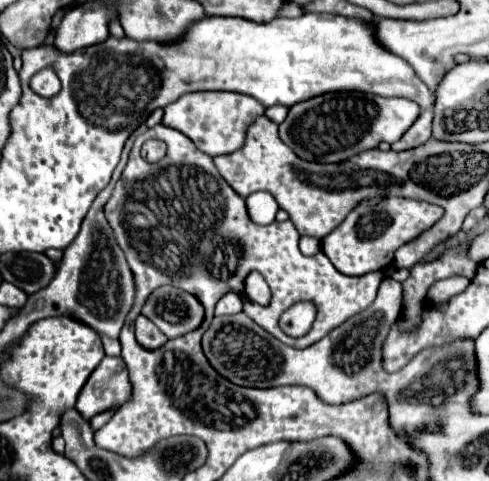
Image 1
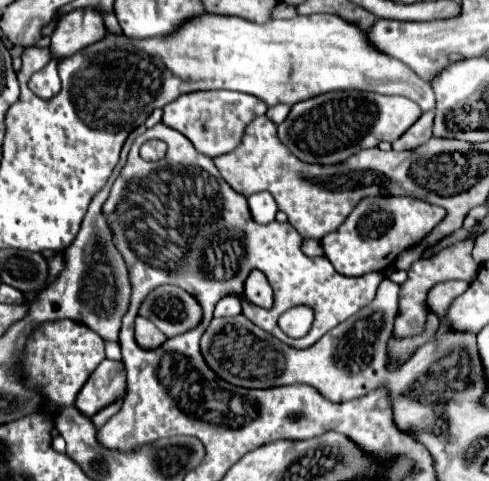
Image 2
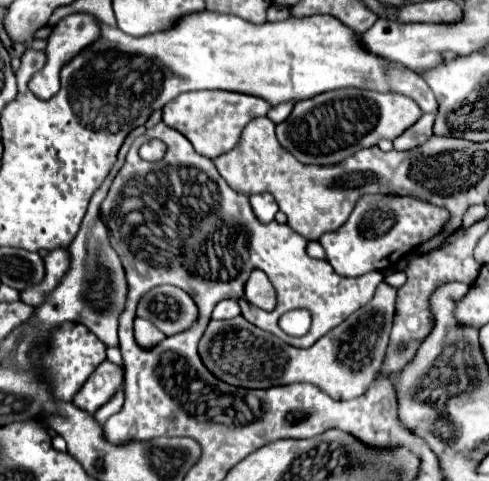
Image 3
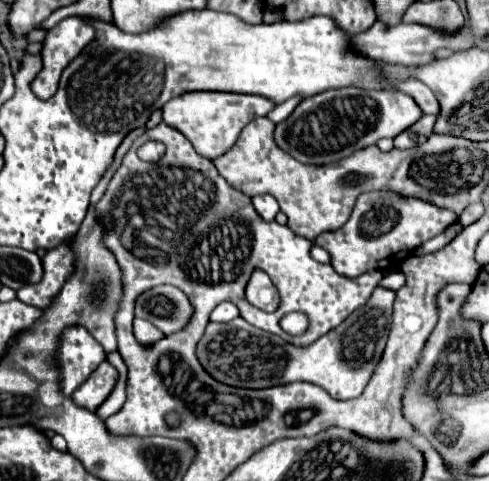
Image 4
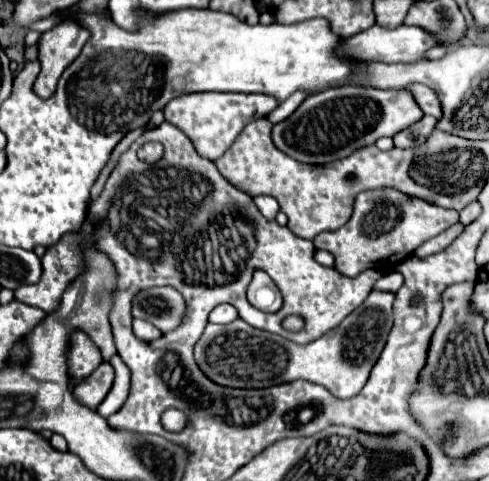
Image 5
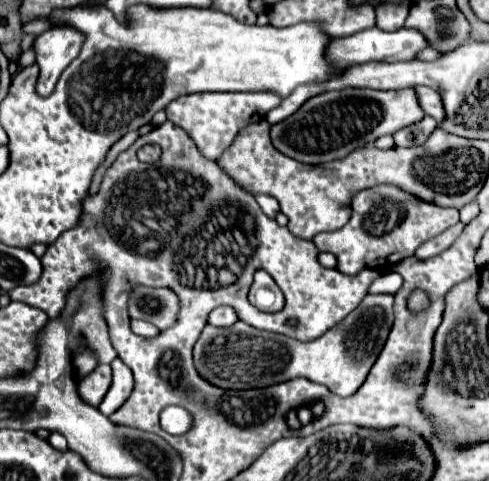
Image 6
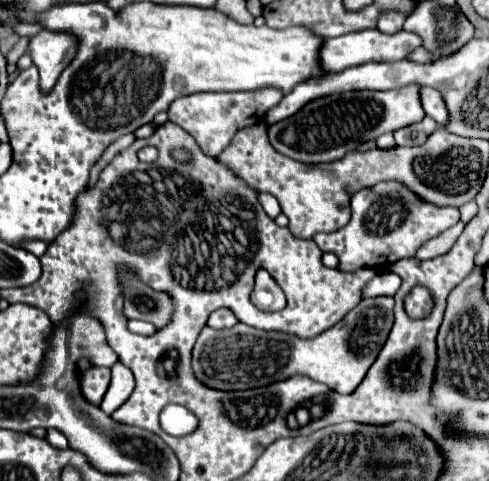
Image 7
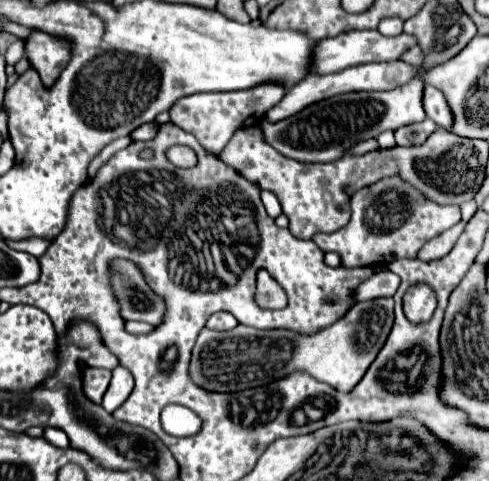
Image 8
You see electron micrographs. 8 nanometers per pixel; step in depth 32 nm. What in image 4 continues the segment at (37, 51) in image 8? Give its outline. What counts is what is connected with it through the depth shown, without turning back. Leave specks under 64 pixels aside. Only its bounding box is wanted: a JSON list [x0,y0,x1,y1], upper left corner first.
[30,16,96,100]

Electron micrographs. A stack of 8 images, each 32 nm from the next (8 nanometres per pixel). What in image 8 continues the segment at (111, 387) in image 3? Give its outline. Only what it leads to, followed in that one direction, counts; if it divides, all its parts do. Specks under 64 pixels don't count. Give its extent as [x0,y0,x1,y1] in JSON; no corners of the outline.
[82,368,110,404]

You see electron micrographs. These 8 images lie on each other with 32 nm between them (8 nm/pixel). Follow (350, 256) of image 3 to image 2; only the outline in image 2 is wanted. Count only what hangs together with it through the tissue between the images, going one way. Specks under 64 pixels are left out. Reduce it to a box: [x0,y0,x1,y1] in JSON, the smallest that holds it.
[320,196,446,276]

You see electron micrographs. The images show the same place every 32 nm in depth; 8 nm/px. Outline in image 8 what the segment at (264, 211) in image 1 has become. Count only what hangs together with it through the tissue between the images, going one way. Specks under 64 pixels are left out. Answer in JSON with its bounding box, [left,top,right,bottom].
[262,192,282,218]

